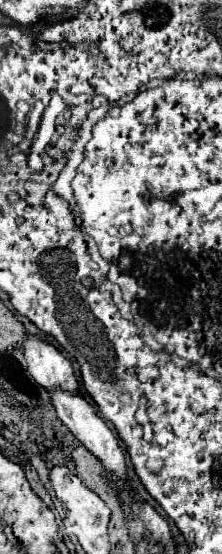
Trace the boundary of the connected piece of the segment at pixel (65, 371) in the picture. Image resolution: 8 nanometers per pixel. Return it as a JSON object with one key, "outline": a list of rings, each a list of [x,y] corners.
{"outline":[[[27,337],[25,359],[31,377],[47,391],[61,389],[69,393],[81,393],[81,385],[71,361],[65,359],[53,345],[35,337]]]}

